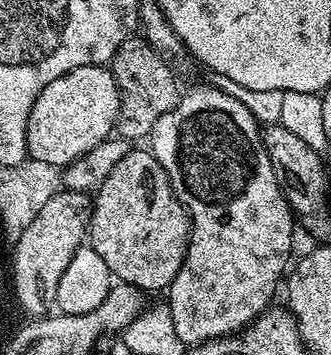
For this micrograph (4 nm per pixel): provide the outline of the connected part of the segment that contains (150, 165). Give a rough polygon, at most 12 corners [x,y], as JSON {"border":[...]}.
{"border":[[148,150],[92,196],[88,244],[111,277],[169,289],[190,216]]}

